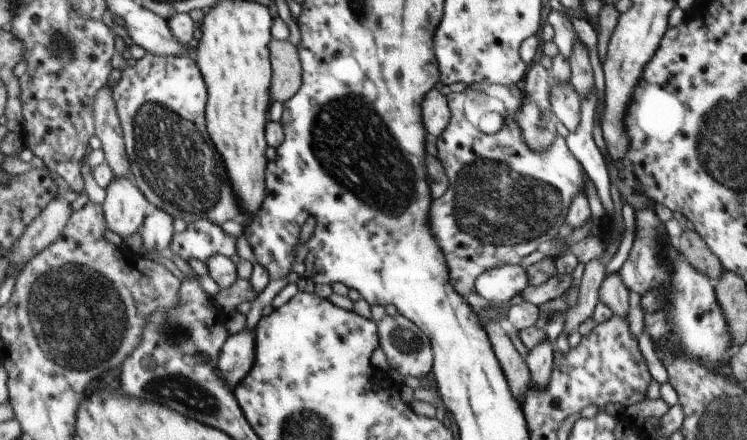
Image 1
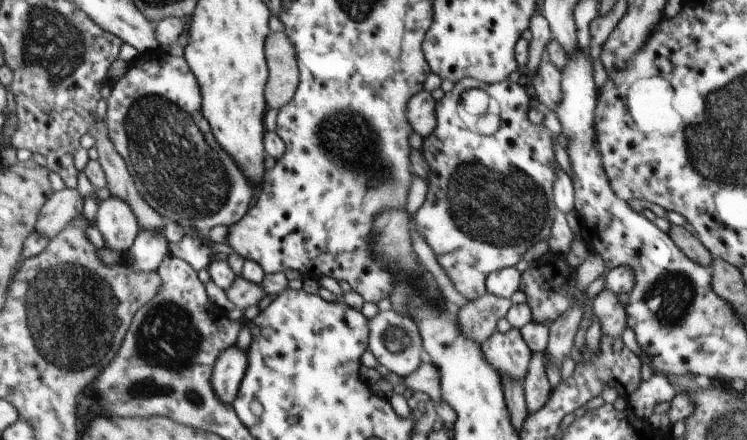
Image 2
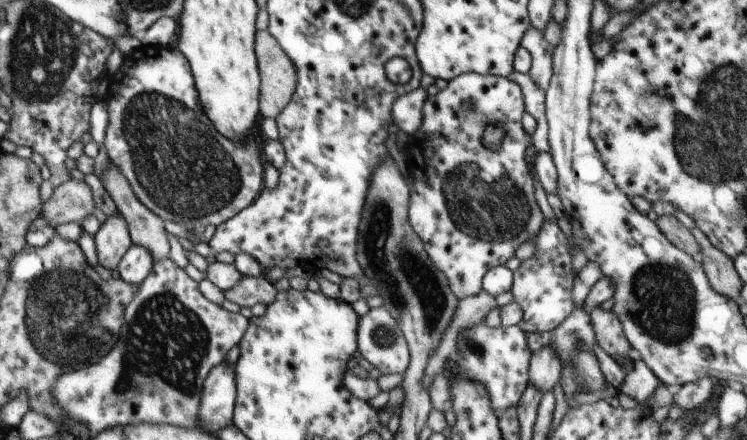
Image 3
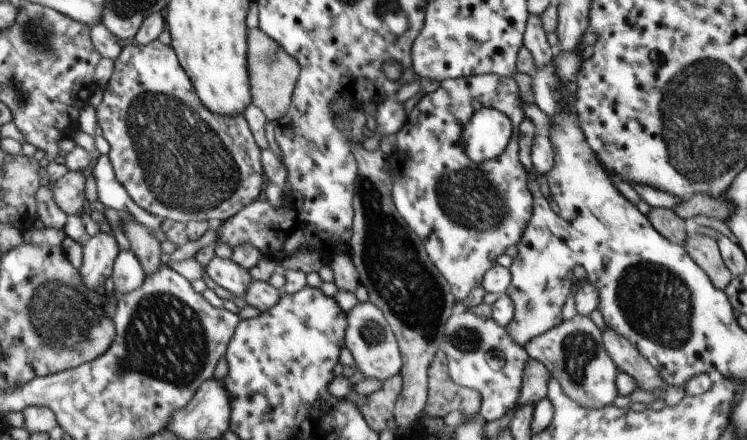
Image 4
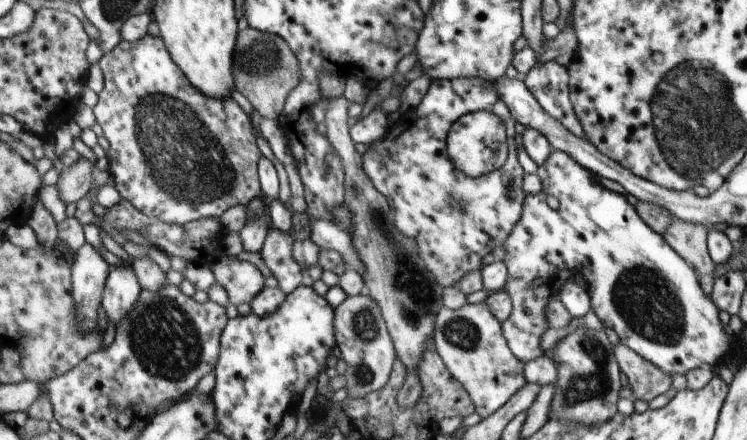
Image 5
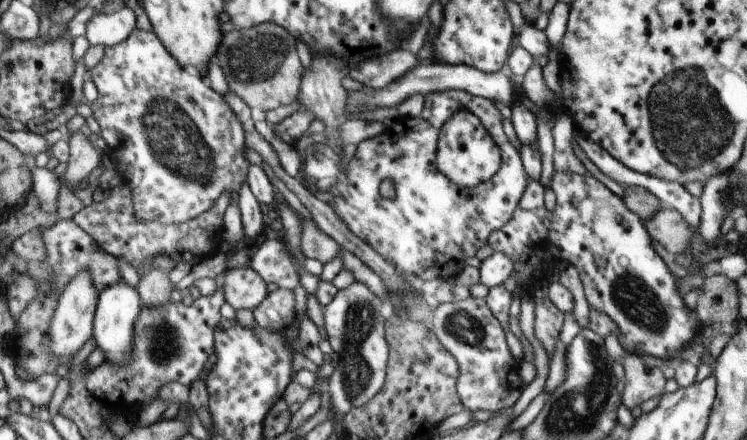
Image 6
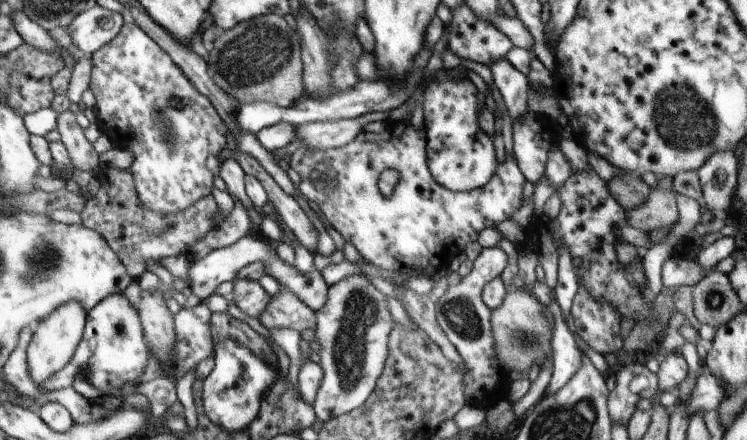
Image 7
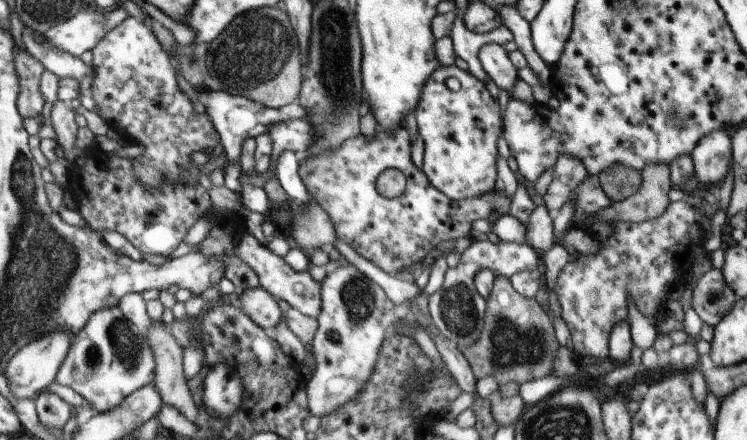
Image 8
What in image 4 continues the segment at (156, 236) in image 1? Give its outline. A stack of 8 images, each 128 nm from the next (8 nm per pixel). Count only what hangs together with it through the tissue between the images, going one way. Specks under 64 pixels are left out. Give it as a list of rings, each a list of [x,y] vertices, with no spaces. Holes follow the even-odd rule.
[[[124,249],[119,252],[113,264],[112,280],[116,294],[124,294],[142,286],[146,274],[135,252],[130,249]]]

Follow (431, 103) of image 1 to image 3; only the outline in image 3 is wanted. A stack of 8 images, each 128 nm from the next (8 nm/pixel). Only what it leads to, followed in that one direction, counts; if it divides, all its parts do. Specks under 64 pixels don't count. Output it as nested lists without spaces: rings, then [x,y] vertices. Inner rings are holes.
[[[420,86],[393,102],[392,116],[396,129],[400,128],[409,135],[420,130],[423,123],[423,104],[427,95],[427,90]]]

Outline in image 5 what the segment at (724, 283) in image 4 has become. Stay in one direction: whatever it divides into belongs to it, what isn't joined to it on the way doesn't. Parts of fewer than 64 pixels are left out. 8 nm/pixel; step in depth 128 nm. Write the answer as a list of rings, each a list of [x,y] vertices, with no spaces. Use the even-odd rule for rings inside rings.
[[[674,218],[662,236],[687,263],[696,269],[703,291],[710,295],[715,281],[716,263],[712,260],[708,250],[708,233],[709,229],[706,225]]]

